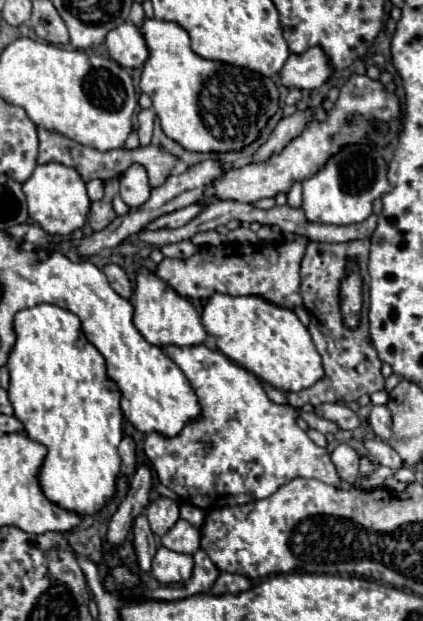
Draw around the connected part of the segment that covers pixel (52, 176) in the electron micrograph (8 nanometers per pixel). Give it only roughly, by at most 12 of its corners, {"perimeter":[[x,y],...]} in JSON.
{"perimeter":[[38,165],[22,185],[30,217],[70,235],[90,213],[74,167]]}

